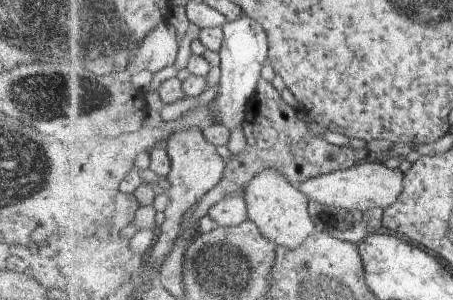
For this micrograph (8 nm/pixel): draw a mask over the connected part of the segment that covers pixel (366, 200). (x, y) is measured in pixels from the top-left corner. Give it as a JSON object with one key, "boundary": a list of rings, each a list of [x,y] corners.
{"boundary":[[[365,161],[349,170],[335,171],[309,179],[300,185],[299,189],[311,200],[359,214],[373,208],[385,210],[393,206],[404,192],[404,176],[405,173],[401,170],[387,168],[383,163]]]}

